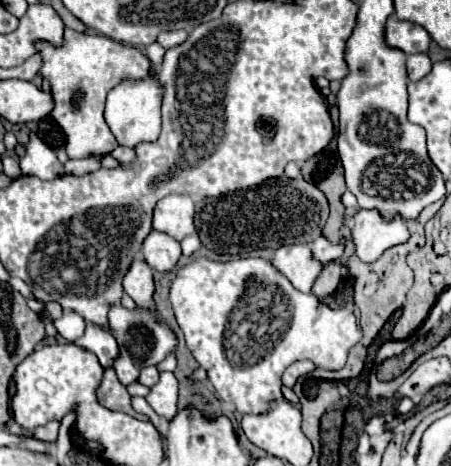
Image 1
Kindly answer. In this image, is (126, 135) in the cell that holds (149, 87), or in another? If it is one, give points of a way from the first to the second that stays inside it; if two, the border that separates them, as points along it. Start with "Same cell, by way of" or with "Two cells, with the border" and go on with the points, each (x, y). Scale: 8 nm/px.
Same cell, by way of (144, 113)

